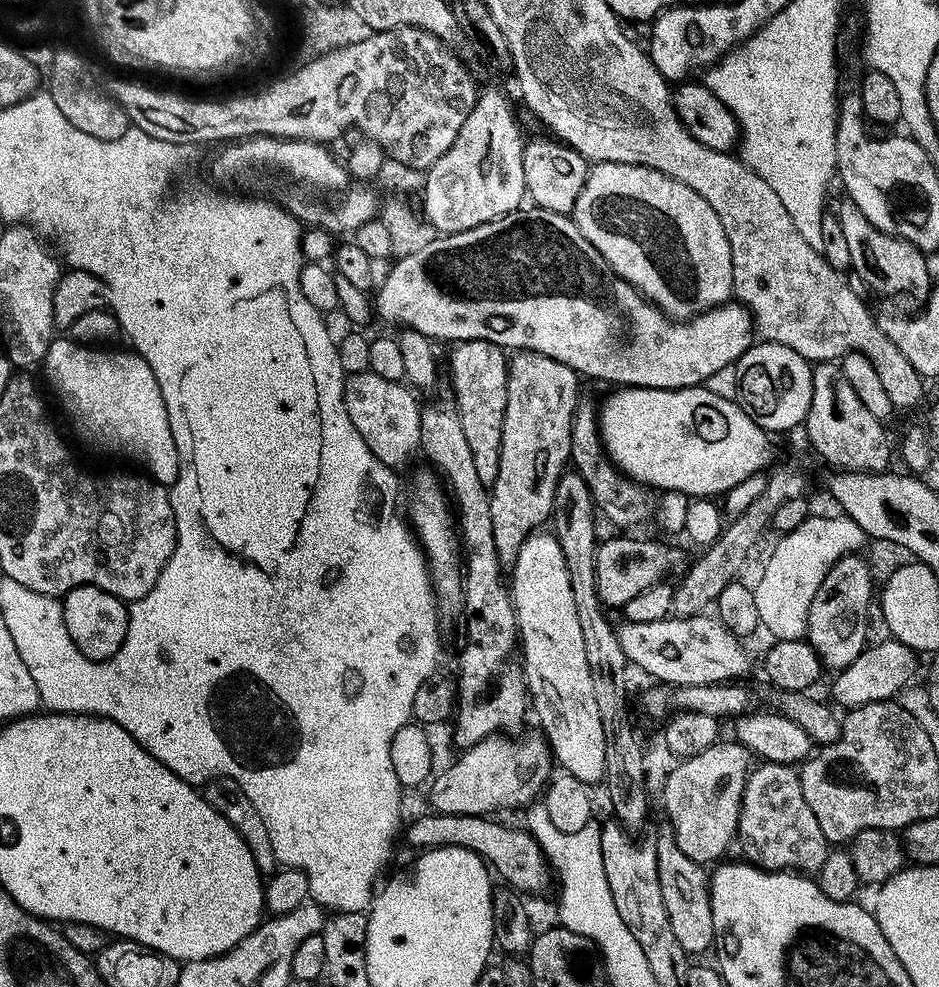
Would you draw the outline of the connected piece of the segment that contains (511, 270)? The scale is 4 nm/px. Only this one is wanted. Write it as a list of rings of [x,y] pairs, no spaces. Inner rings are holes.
[[[537,206],[521,207],[519,210],[511,212],[510,214],[506,214],[502,218],[491,220],[482,226],[474,226],[470,230],[462,230],[461,232],[450,232],[447,234],[437,235],[436,240],[430,242],[428,246],[423,247],[422,250],[415,251],[414,254],[409,254],[405,257],[397,259],[394,264],[396,265],[394,265],[393,268],[385,274],[384,281],[381,282],[380,289],[377,290],[376,296],[374,294],[375,315],[377,317],[381,316],[381,318],[384,319],[386,323],[401,323],[400,325],[403,325],[404,328],[413,328],[414,330],[418,330],[418,334],[426,334],[429,340],[433,342],[439,342],[439,340],[452,340],[451,342],[465,340],[485,340],[488,343],[496,344],[503,350],[510,350],[510,348],[512,348],[511,350],[527,350],[530,352],[537,352],[546,358],[554,358],[558,362],[562,362],[566,366],[570,366],[581,377],[587,378],[587,376],[589,376],[589,378],[592,380],[609,380],[609,382],[612,383],[612,386],[631,386],[633,388],[695,388],[697,386],[703,385],[705,382],[708,382],[708,379],[710,379],[711,376],[718,375],[719,372],[723,370],[723,368],[731,369],[733,365],[735,365],[736,361],[739,360],[741,354],[744,353],[747,348],[752,347],[754,343],[754,325],[752,322],[752,313],[749,312],[743,304],[739,302],[729,302],[727,304],[714,307],[708,312],[703,312],[701,316],[694,316],[690,320],[673,320],[672,317],[667,316],[667,314],[664,313],[661,308],[656,307],[656,305],[653,304],[651,300],[647,299],[642,293],[640,293],[640,291],[637,290],[637,288],[635,288],[631,282],[628,280],[623,280],[621,276],[619,276],[617,272],[614,271],[611,266],[605,262],[605,260],[602,258],[602,254],[598,254],[598,250],[596,250],[594,246],[592,246],[590,242],[588,242],[586,238],[582,236],[576,223],[572,221],[571,215],[554,213],[548,209],[539,208]]]

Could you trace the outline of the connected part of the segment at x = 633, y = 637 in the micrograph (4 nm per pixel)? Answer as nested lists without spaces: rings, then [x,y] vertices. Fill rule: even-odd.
[[[710,614],[677,616],[658,622],[624,622],[621,625],[618,633],[627,663],[633,669],[641,668],[646,675],[656,679],[653,681],[661,685],[696,687],[724,684],[743,679],[742,676],[750,668],[750,656],[742,646],[743,641]]]

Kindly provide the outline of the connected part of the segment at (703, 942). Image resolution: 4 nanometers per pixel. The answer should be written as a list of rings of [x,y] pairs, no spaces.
[[[664,826],[654,836],[656,857],[658,858],[658,882],[662,890],[662,902],[666,902],[666,914],[670,918],[670,926],[674,929],[674,938],[678,938],[678,946],[689,954],[704,952],[713,947],[716,931],[710,906],[710,876],[701,865],[692,861],[678,850],[678,842],[671,828]]]

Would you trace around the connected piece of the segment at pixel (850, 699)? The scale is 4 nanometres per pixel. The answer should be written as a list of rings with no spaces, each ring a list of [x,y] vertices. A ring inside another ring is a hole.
[[[885,639],[881,644],[873,643],[865,647],[864,652],[850,662],[850,666],[839,669],[837,676],[840,677],[832,684],[832,696],[838,703],[845,704],[845,709],[899,697],[913,683],[911,680],[916,672],[917,653],[898,640]]]

